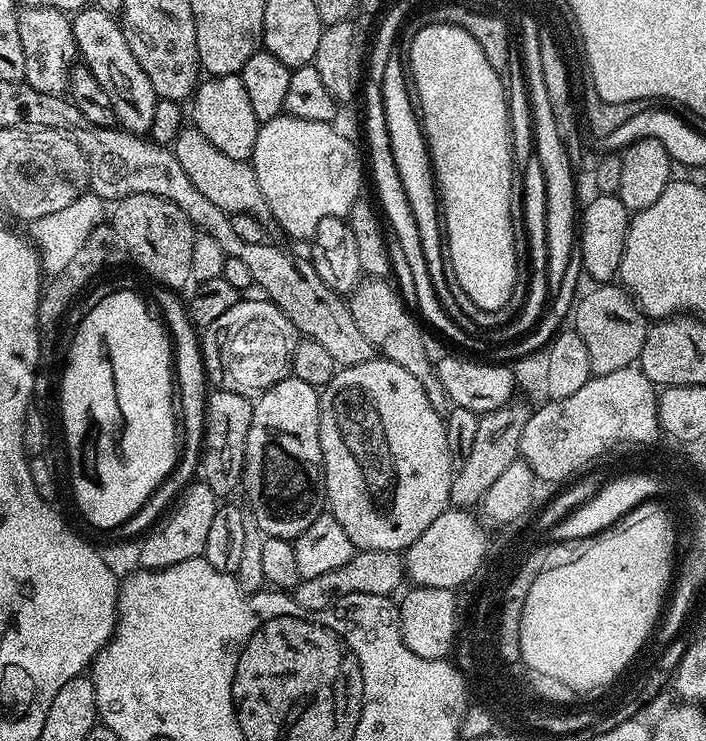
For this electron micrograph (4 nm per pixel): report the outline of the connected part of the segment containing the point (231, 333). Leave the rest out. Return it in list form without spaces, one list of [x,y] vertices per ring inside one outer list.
[[[241,298],[237,304],[230,306],[230,310],[226,310],[226,314],[210,322],[210,326],[202,332],[202,355],[207,379],[216,388],[230,390],[249,398],[261,396],[266,388],[274,386],[289,375],[294,346],[298,339],[298,333],[290,318],[286,318],[286,314],[282,314],[282,310],[278,310],[278,306],[274,306],[271,300],[259,299]]]

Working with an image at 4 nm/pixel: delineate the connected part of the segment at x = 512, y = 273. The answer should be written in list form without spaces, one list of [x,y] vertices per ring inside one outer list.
[[[431,22],[411,33],[410,39],[407,67],[432,157],[448,257],[466,298],[481,313],[490,314],[506,306],[516,277],[514,234],[510,234],[512,141],[506,84],[486,62],[482,46],[457,24]]]

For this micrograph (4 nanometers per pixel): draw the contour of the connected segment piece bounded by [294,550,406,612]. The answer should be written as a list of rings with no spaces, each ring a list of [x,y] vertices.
[[[360,550],[357,551],[355,556],[352,556],[350,558],[350,562],[346,562],[346,566],[338,566],[338,570],[330,570],[326,574],[318,574],[318,578],[306,578],[305,580],[301,580],[300,583],[297,584],[294,589],[294,599],[298,606],[302,606],[306,610],[310,610],[311,612],[323,612],[325,610],[331,609],[333,605],[337,603],[337,601],[339,601],[341,598],[346,598],[351,592],[353,592],[354,594],[378,594],[379,596],[391,597],[393,595],[392,591],[394,591],[400,583],[405,583],[405,580],[406,573],[404,570],[404,561],[402,559],[401,553],[383,552],[382,550],[370,550],[369,552],[365,552],[363,550]]]

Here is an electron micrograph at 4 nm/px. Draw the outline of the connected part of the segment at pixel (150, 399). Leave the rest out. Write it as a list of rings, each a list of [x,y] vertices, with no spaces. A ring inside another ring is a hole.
[[[112,292],[104,296],[84,316],[84,321],[76,328],[72,336],[72,345],[68,348],[68,365],[64,368],[64,377],[59,377],[60,416],[64,419],[64,440],[68,443],[68,464],[72,467],[72,496],[80,507],[80,512],[96,528],[115,530],[130,514],[137,512],[150,494],[172,473],[172,467],[178,459],[178,408],[174,403],[174,345],[165,325],[154,315],[153,309],[136,292]]]

